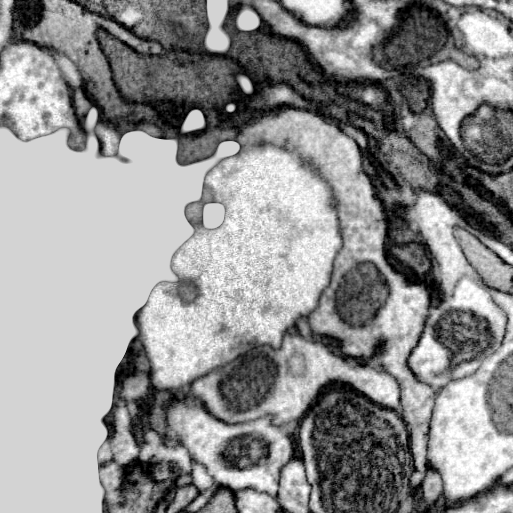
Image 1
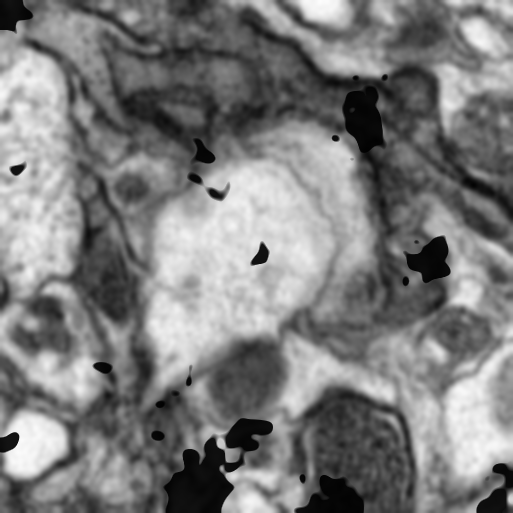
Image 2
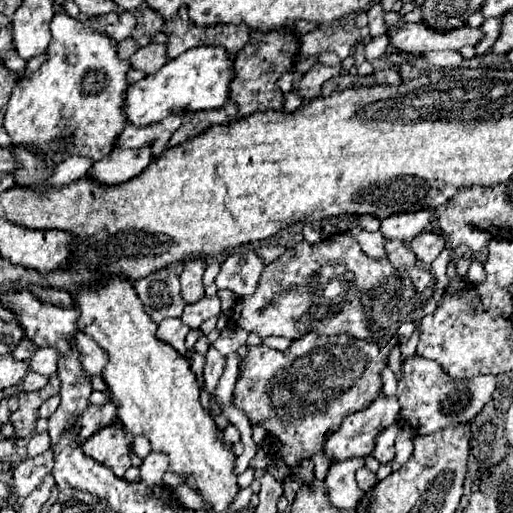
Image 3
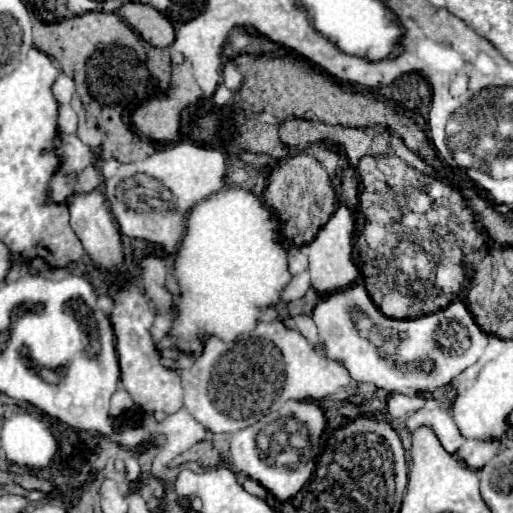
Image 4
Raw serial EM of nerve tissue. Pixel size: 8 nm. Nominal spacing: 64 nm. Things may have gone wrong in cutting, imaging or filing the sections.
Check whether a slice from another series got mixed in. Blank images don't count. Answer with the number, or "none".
3

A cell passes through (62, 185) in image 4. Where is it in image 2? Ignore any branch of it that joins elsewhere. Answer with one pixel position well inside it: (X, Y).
(89, 188)

